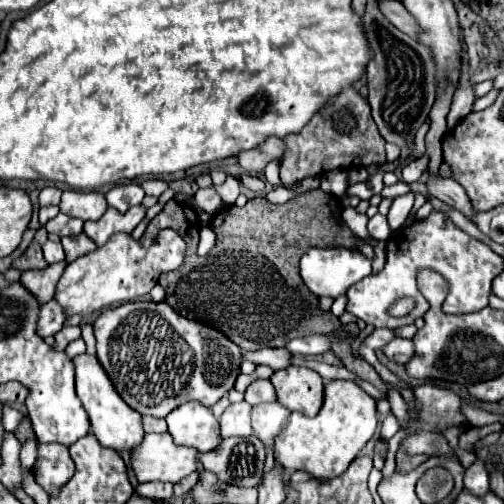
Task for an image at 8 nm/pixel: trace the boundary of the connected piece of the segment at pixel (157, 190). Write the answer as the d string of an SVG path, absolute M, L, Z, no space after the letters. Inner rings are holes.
M147 179L141 187L145 189L147 195L153 195L153 197L161 197L167 191L167 183L161 179Z

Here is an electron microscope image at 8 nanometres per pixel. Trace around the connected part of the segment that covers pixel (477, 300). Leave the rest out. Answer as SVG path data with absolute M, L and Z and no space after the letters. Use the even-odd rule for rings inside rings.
M433 211L427 219L415 221L389 237L385 267L379 273L361 279L347 291L347 313L355 315L367 325L373 325L375 329L395 329L413 323L417 317L423 317L429 311L429 303L419 293L415 283L415 275L421 267L429 267L449 281L449 295L443 303L445 313L473 313L489 305L491 281L503 271L503 257L493 253L485 243L457 229L443 213ZM405 297L415 299L415 309L405 317L393 317L389 313L391 305Z

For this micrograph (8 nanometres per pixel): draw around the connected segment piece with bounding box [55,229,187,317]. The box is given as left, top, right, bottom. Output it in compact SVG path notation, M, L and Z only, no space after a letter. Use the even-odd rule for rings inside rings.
M163 229L149 249L143 249L141 243L133 241L129 235L113 235L105 247L99 247L65 267L55 289L55 301L63 307L67 317L89 317L103 307L135 301L157 285L161 273L177 271L185 263L185 249L183 237L173 229Z

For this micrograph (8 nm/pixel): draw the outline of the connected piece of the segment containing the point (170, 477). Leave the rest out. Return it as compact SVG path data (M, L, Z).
M147 433L143 445L131 455L131 465L139 483L179 483L197 471L197 453L193 447L175 445L169 433Z

